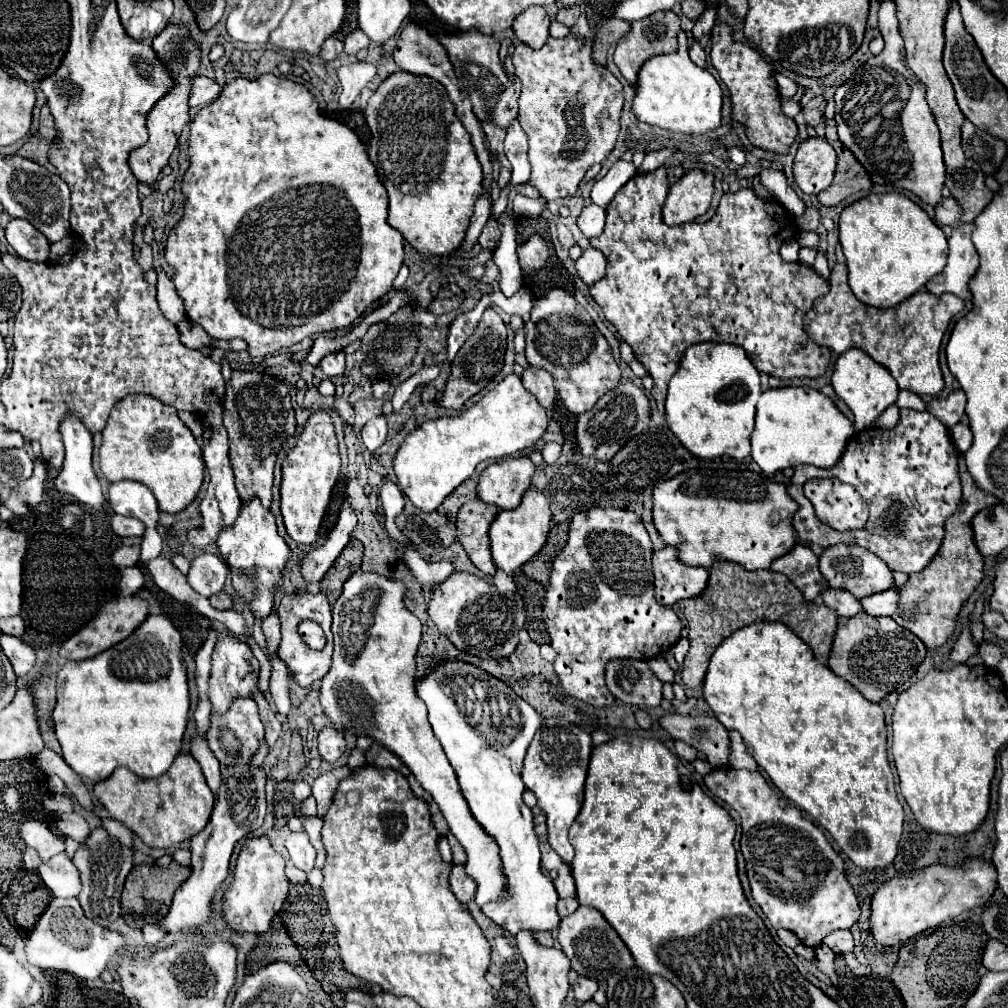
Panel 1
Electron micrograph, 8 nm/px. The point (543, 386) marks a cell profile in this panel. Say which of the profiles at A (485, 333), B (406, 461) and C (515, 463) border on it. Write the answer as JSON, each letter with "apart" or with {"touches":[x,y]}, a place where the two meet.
{"A":"apart","B":{"touches":[534,395]},"C":"apart"}

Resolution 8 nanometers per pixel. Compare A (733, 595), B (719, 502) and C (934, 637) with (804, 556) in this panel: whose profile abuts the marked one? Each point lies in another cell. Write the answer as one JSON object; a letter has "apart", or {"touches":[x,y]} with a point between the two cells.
{"A":{"touches":[793,584]},"B":{"touches":[781,555]},"C":"apart"}

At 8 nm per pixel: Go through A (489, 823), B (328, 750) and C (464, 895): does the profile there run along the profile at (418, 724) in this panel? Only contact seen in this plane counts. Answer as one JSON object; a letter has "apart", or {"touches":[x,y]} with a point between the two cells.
{"A":{"touches":[463,795]},"B":{"touches":[337,728]},"C":{"touches":[473,879]}}

